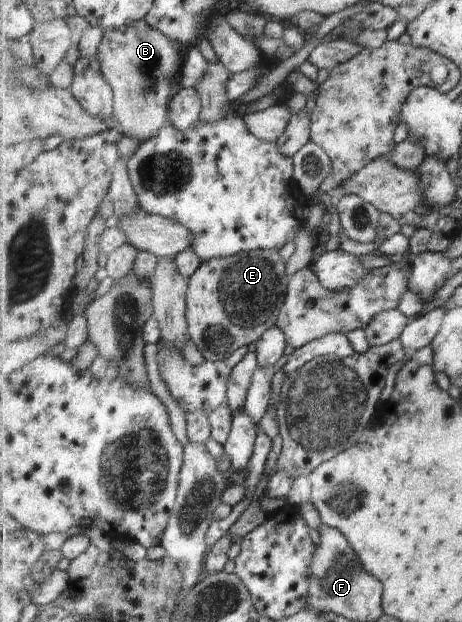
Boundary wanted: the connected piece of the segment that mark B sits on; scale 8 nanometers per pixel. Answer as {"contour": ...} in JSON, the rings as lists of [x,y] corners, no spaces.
{"contour":[[[147,19],[140,22],[132,22],[130,26],[122,28],[106,28],[104,42],[99,48],[98,66],[114,89],[115,116],[121,127],[130,138],[138,138],[142,143],[150,138],[158,136],[160,130],[166,128],[172,122],[169,120],[172,100],[176,96],[176,84],[180,78],[180,58],[184,45],[168,38],[167,34],[156,30]]]}

